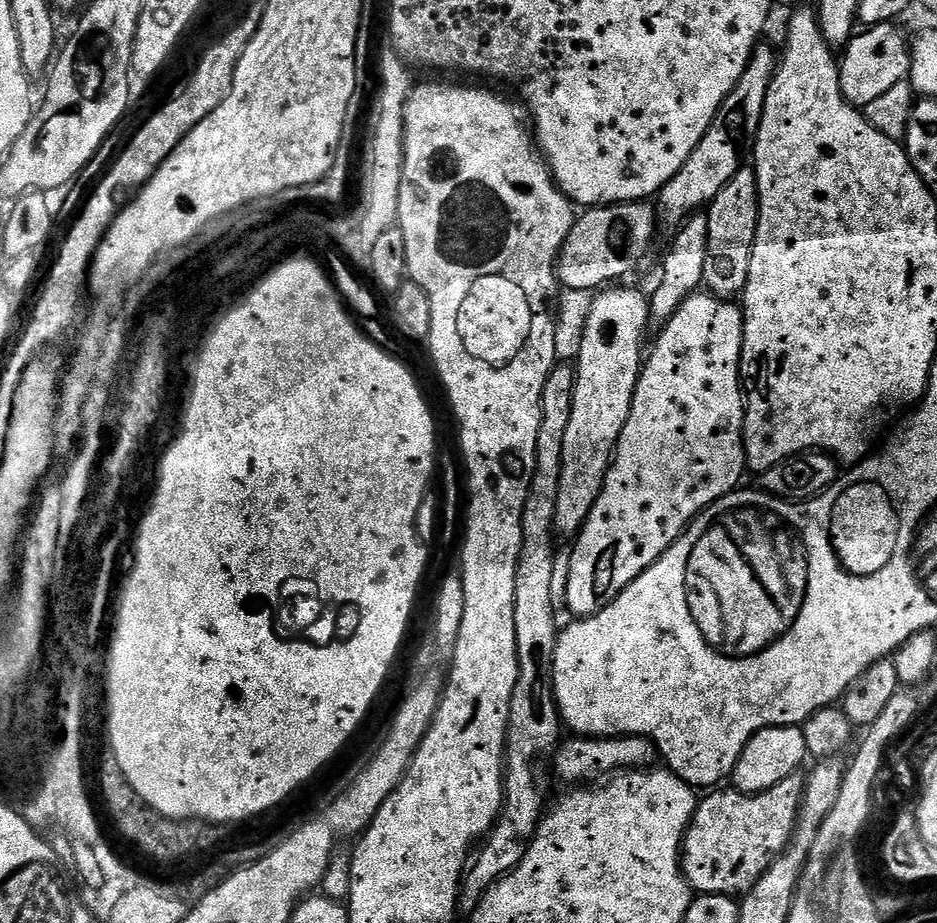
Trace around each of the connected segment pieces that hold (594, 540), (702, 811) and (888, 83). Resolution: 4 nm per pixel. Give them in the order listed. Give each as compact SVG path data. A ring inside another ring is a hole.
M697 290L682 302L682 306L663 325L660 337L652 348L652 353L647 353L643 361L640 377L634 390L634 398L630 406L630 418L626 418L626 426L616 443L616 450L612 458L612 465L604 479L602 490L598 494L598 502L594 502L594 510L590 510L588 520L575 537L576 545L570 548L570 578L566 584L567 611L576 618L593 616L601 612L630 582L637 580L660 555L680 537L684 529L700 515L701 512L711 509L716 501L723 500L729 495L728 491L743 478L746 473L744 459L744 414L746 411L746 393L740 379L740 351L744 341L744 313L739 303L728 298L721 298L709 294L704 290Z
M797 774L790 778L782 778L778 786L770 786L770 790L755 794L735 790L709 791L705 795L708 797L705 800L703 797L697 803L696 813L692 815L682 845L682 871L693 889L700 894L719 894L733 898L751 892L753 886L762 878L764 871L792 843L792 834L796 831L796 819L800 816L800 804L804 801L805 783L805 777Z
M895 23L874 24L863 29L864 33L853 35L843 49L839 61L840 89L850 104L863 110L868 103L879 98L891 87L907 81L912 71L910 40Z

